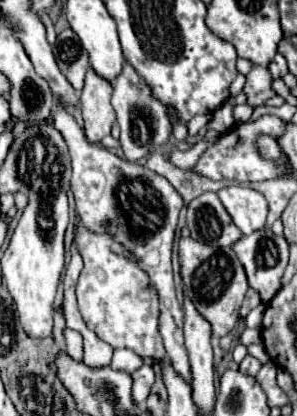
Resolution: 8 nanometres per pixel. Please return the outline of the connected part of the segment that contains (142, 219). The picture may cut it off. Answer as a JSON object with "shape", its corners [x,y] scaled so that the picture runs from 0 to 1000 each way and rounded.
{"shape":[[[209,243],[189,248],[182,305],[209,320],[236,353],[242,377],[242,435],[236,459],[256,483],[256,507],[276,522],[276,541],[330,565],[377,565],[424,603],[444,608],[471,647],[498,656],[512,690],[539,719],[539,772],[532,791],[552,815],[559,849],[586,873],[586,887],[640,916],[640,873],[620,834],[620,743],[593,724],[586,675],[579,675],[579,579],[599,531],[599,512],[620,498],[613,469],[572,445],[566,430],[519,416],[512,406],[391,377],[350,353],[316,353],[276,325],[276,305],[229,272]]]}

